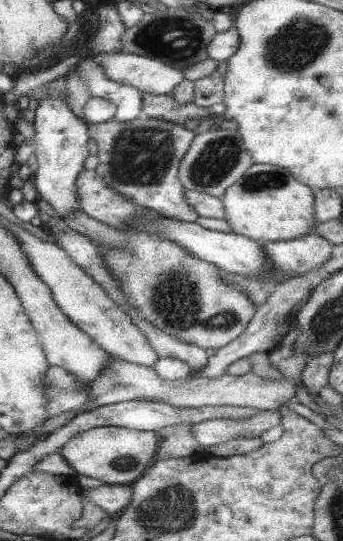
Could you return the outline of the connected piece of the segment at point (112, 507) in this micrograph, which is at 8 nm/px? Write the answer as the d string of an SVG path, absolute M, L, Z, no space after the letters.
M104 483L98 487L84 488L87 502L101 508L108 516L116 516L128 504L131 497L130 487Z

